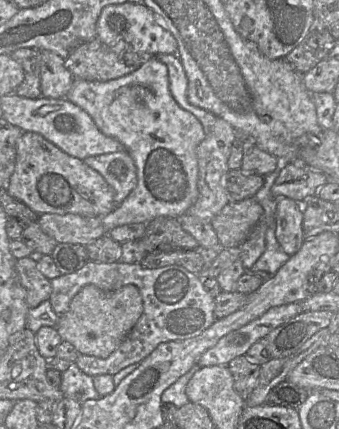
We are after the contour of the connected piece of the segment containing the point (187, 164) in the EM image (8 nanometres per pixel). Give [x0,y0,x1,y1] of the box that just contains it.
[65,57,205,234]

